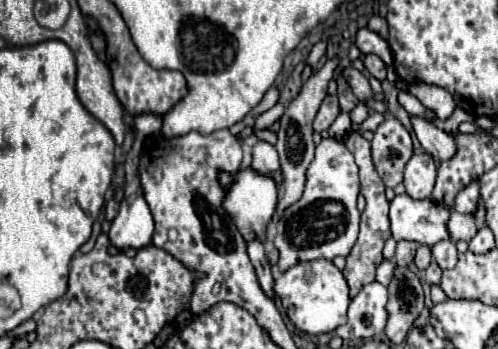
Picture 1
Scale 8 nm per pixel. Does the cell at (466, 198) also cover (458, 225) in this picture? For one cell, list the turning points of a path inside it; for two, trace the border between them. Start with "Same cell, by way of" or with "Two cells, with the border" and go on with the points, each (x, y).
Two cells, with the border (452, 210), (466, 214), (474, 213), (474, 210), (476, 210), (478, 200), (480, 198)

